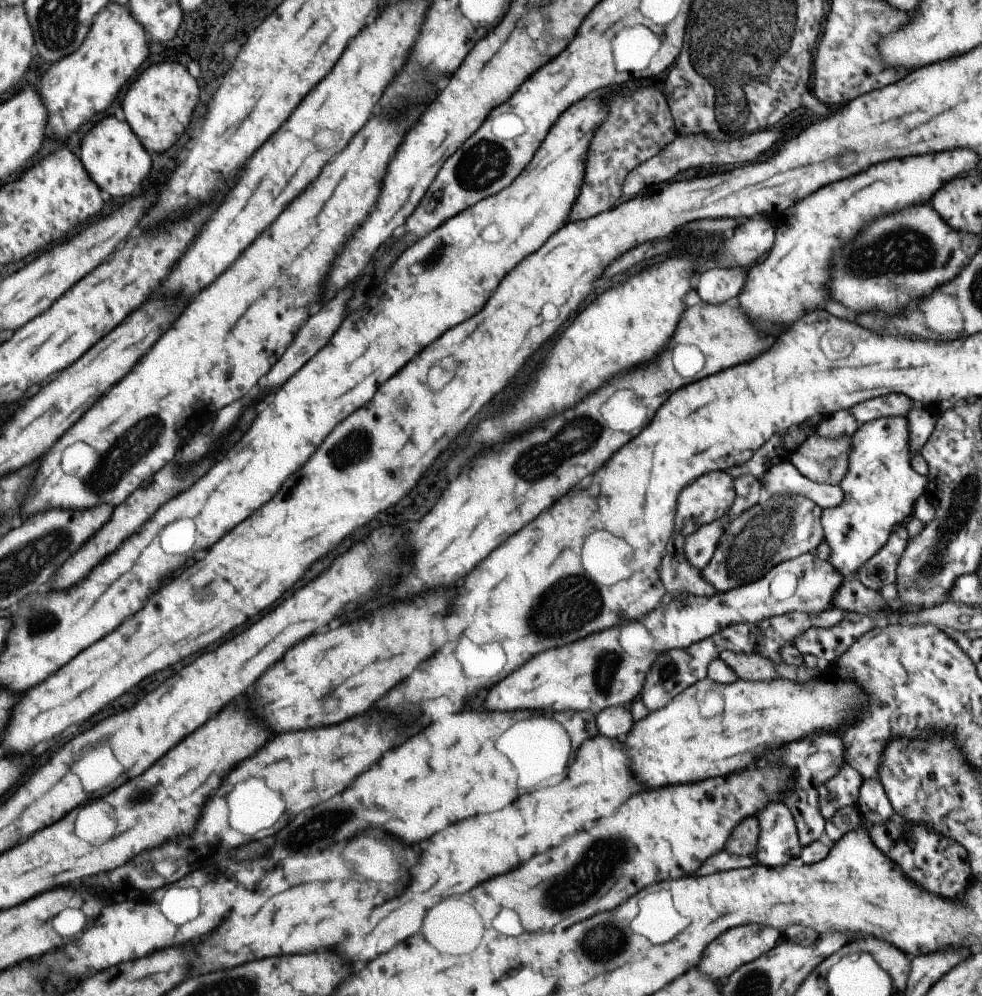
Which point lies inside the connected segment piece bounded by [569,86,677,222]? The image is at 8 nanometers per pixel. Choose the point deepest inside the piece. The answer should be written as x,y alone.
638,125

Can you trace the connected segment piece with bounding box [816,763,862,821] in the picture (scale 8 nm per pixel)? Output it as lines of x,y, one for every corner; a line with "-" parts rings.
848,763
841,764
837,774
820,784
817,790
817,804
826,821
836,810
855,806
862,778

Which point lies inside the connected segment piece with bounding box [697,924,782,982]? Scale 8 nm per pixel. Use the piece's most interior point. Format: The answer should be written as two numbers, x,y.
739,945

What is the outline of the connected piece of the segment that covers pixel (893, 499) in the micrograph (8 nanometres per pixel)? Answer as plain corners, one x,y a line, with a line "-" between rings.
903,416
870,420
851,435
847,472
838,482
842,500
820,514
823,538
829,546
828,562
839,576
855,577
857,570
887,542
891,530
912,514
915,500
924,495
927,479
913,472
910,457
907,419

